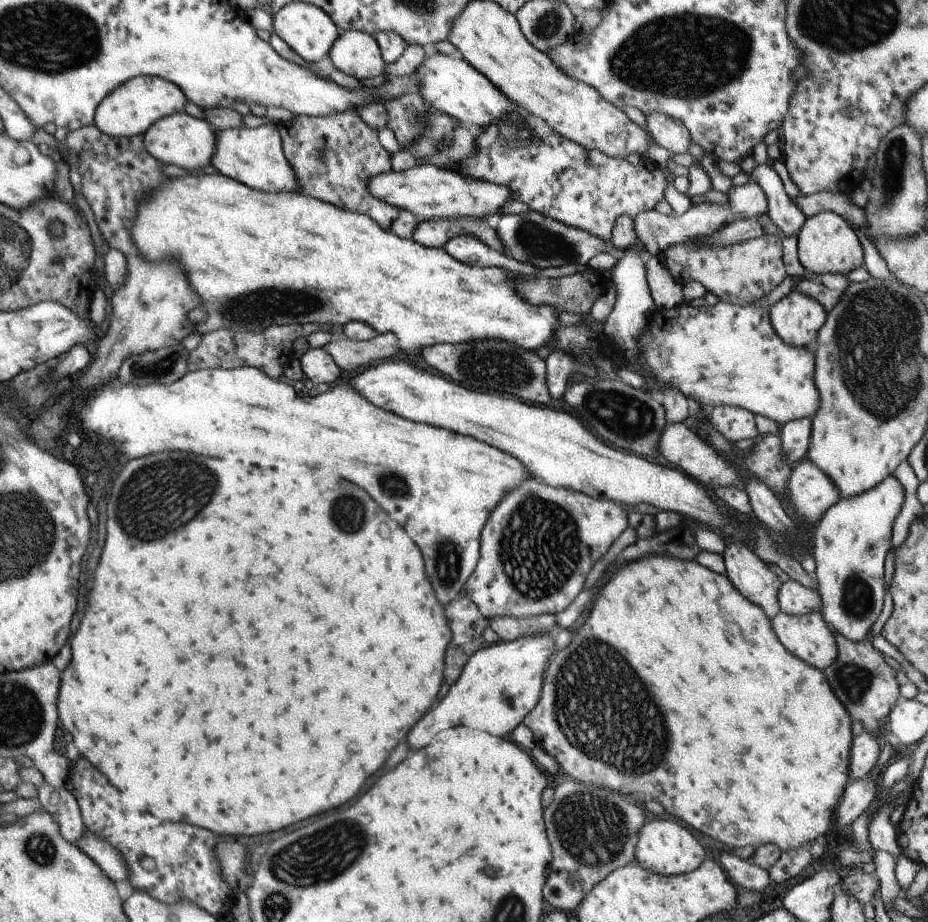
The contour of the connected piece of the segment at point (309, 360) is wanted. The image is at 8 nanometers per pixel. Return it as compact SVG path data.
M324 348L309 349L298 358L303 377L308 385L323 385L335 382L339 367Z

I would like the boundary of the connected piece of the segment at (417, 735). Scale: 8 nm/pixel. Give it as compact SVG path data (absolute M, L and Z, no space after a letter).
M550 635L519 637L511 642L498 641L477 649L464 664L455 684L407 734L407 746L419 750L445 728L463 726L487 734L508 738L523 717L536 706L540 697L545 664L551 658L553 639Z

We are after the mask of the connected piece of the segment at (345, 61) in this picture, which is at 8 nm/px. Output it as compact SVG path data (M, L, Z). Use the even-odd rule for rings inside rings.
M341 31L328 52L333 68L357 80L373 78L384 73L375 36L363 31Z

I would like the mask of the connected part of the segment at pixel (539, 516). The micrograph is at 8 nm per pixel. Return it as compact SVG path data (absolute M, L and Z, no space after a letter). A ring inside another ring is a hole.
M527 480L507 492L485 521L474 572L464 584L465 596L488 620L557 614L581 592L591 564L605 554L625 526L626 513L613 501L599 502L573 490Z

